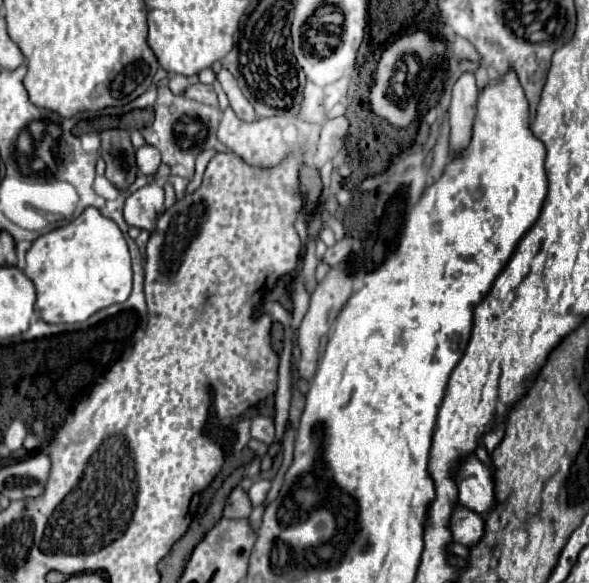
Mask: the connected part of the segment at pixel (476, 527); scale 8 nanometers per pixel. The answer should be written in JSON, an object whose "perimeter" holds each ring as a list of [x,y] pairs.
{"perimeter":[[[457,507],[451,519],[451,531],[455,543],[473,547],[473,543],[479,543],[481,535],[485,535],[485,519],[467,507]]]}

